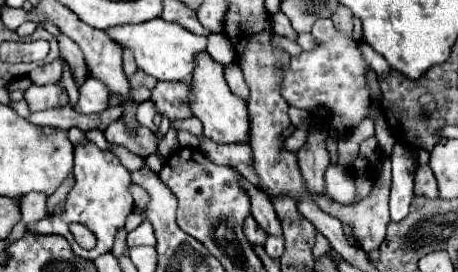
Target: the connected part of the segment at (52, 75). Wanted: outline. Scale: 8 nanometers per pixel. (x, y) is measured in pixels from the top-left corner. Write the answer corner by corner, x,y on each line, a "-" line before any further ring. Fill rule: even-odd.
56,58
52,64
46,64
46,66
40,66
36,68
34,72
30,72
28,76
32,78
34,84
42,86
42,84
50,84
50,82
58,82
60,76
62,76
62,60

